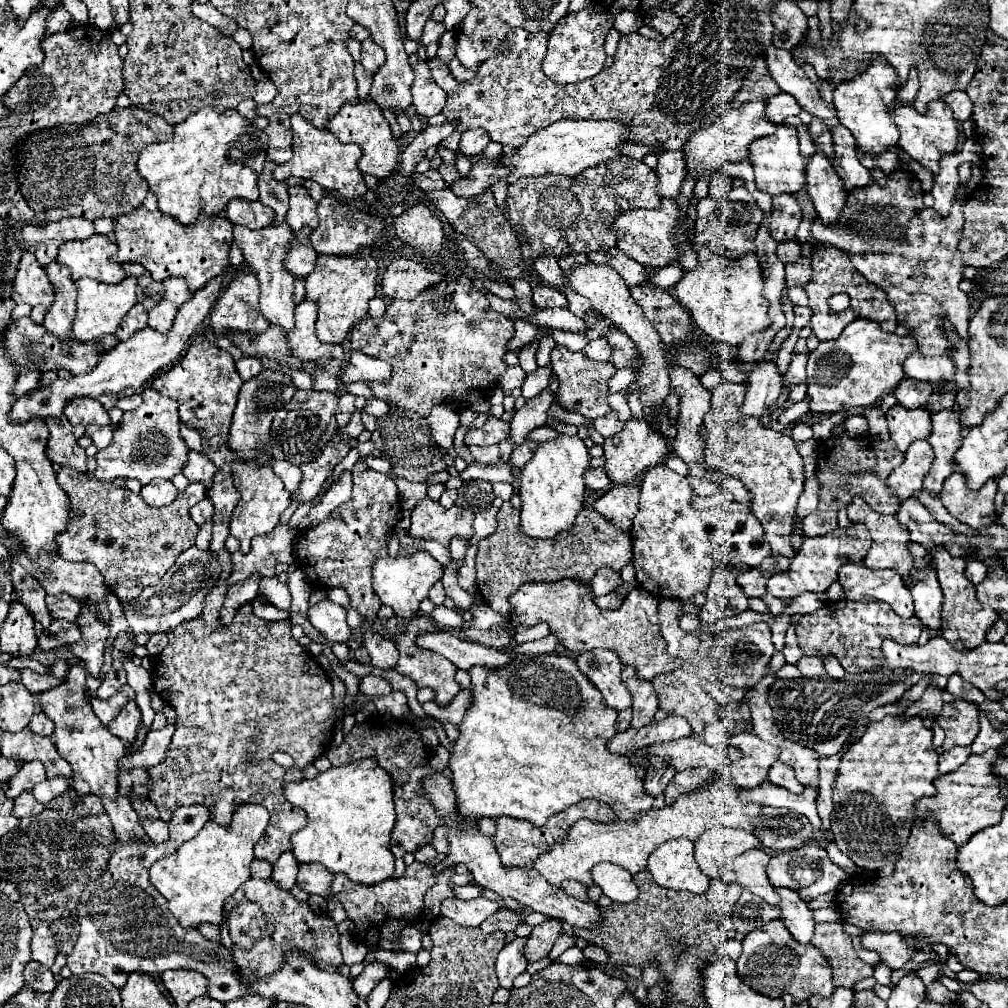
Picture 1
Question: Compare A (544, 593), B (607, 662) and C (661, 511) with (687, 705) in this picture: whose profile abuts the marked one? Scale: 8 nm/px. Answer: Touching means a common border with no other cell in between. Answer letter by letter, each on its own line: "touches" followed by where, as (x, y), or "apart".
A: touches (666, 646)
B: apart
C: touches (670, 599)

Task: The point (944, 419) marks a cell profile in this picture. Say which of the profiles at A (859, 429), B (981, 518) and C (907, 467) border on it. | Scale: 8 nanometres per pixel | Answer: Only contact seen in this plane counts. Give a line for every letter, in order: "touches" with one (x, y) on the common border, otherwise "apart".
A: apart
B: touches (944, 481)
C: touches (932, 461)

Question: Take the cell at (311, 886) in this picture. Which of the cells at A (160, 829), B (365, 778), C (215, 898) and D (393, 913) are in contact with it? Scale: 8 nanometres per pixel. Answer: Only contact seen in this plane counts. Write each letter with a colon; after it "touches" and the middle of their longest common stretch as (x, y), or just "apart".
A: apart
B: touches (320, 864)
C: apart
D: touches (331, 884)

